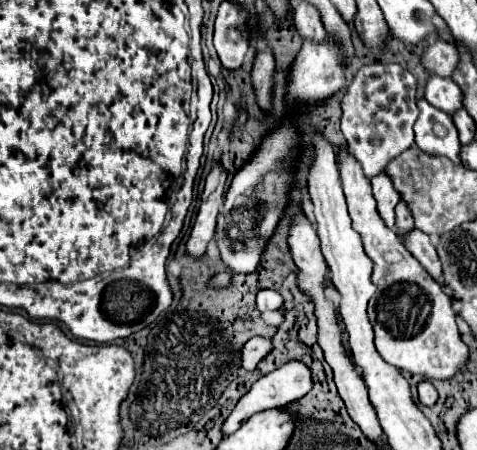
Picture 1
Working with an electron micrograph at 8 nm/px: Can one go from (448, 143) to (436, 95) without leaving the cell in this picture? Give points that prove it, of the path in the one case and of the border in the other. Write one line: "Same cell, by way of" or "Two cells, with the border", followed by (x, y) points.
Two cells, with the border (424, 98), (433, 107), (436, 107), (437, 109), (440, 109), (441, 111), (444, 111), (445, 113), (448, 113), (451, 116)

